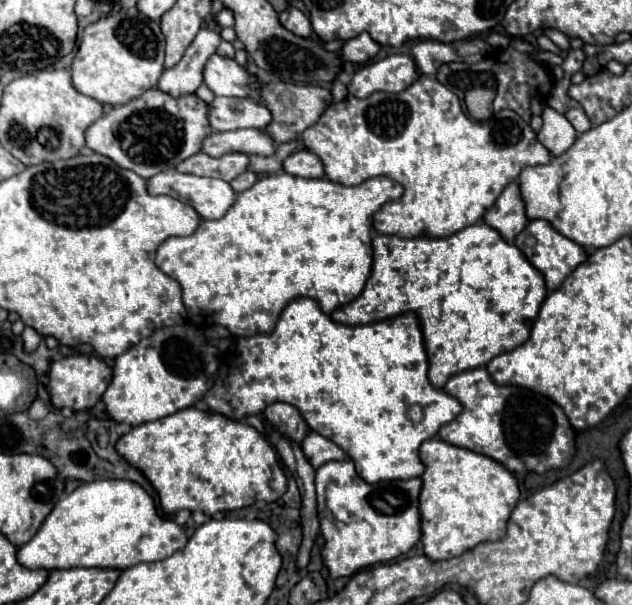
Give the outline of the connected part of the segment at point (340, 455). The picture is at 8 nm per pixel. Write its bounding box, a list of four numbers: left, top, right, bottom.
[302,432,346,468]

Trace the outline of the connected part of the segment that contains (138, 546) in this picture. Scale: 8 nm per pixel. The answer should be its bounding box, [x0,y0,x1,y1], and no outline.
[18,480,188,570]

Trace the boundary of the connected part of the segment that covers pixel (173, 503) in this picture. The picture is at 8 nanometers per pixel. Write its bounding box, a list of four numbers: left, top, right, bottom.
[116,408,286,516]

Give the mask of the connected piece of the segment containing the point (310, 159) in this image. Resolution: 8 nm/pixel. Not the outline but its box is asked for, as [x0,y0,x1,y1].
[284,150,324,178]

